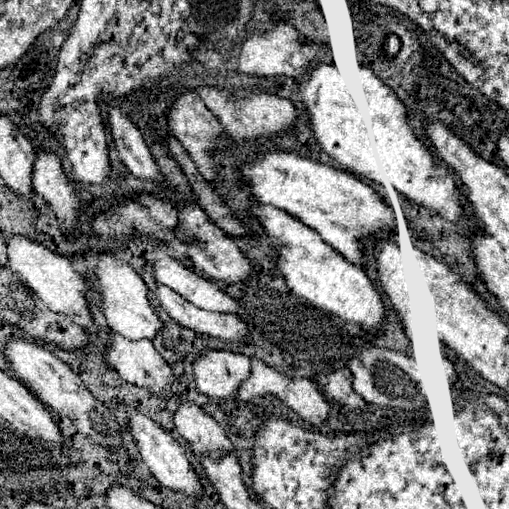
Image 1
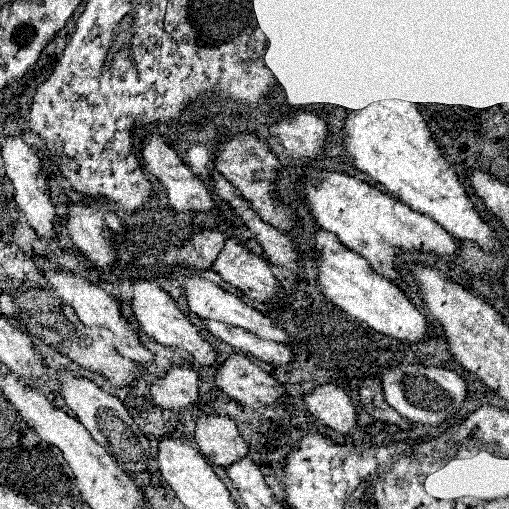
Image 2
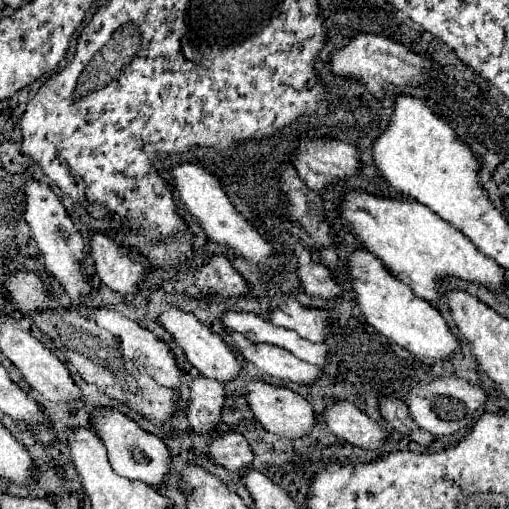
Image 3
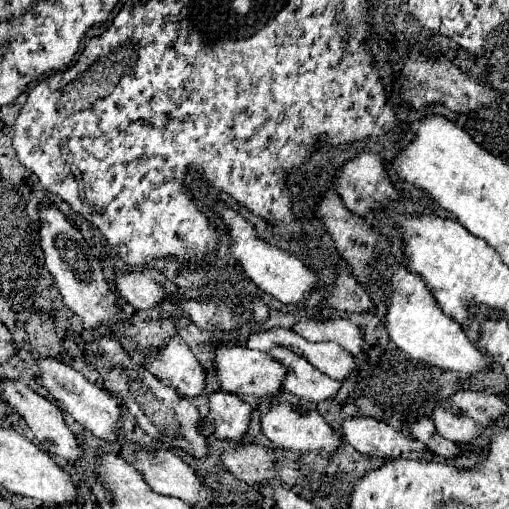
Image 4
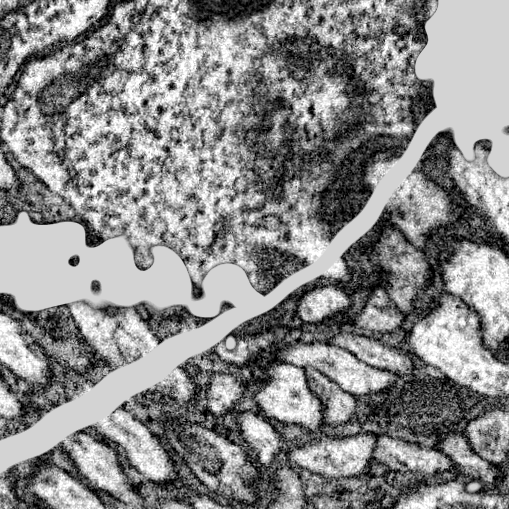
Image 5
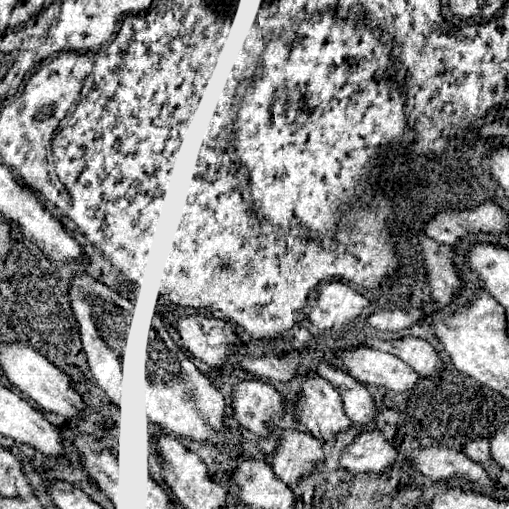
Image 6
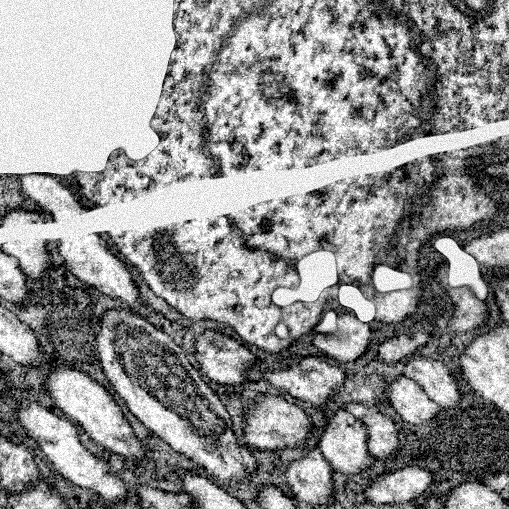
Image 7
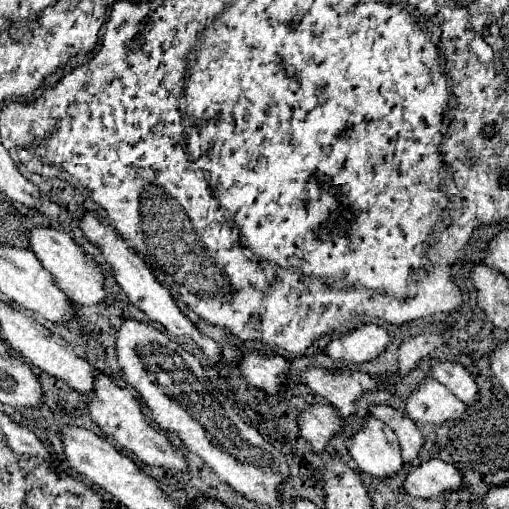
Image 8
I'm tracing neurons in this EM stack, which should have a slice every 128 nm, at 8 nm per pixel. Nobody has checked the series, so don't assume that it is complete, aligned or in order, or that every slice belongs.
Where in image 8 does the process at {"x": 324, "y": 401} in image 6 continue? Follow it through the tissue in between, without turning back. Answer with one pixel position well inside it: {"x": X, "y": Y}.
{"x": 377, "y": 450}

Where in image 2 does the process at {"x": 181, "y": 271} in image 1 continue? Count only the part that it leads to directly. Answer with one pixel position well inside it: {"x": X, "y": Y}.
{"x": 208, "y": 301}

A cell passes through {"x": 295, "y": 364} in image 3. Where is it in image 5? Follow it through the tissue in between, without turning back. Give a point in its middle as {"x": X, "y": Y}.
{"x": 339, "y": 407}

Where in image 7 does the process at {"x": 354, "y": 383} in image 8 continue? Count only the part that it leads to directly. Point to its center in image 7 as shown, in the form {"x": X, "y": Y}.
{"x": 313, "y": 381}

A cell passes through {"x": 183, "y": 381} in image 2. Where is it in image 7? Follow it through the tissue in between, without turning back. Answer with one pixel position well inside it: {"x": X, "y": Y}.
{"x": 311, "y": 479}

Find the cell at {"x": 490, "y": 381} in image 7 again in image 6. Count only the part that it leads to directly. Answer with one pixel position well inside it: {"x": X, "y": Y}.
{"x": 475, "y": 337}

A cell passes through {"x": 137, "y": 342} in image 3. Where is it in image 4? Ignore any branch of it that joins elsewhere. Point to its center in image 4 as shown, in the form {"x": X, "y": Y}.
{"x": 176, "y": 369}

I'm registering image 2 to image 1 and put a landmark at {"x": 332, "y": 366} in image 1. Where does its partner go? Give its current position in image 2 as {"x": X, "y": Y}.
{"x": 342, "y": 363}

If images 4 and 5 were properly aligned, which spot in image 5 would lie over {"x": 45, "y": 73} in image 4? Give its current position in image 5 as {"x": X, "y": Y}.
{"x": 37, "y": 63}

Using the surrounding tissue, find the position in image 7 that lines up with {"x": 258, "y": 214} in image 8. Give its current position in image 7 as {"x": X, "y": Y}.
{"x": 254, "y": 227}

